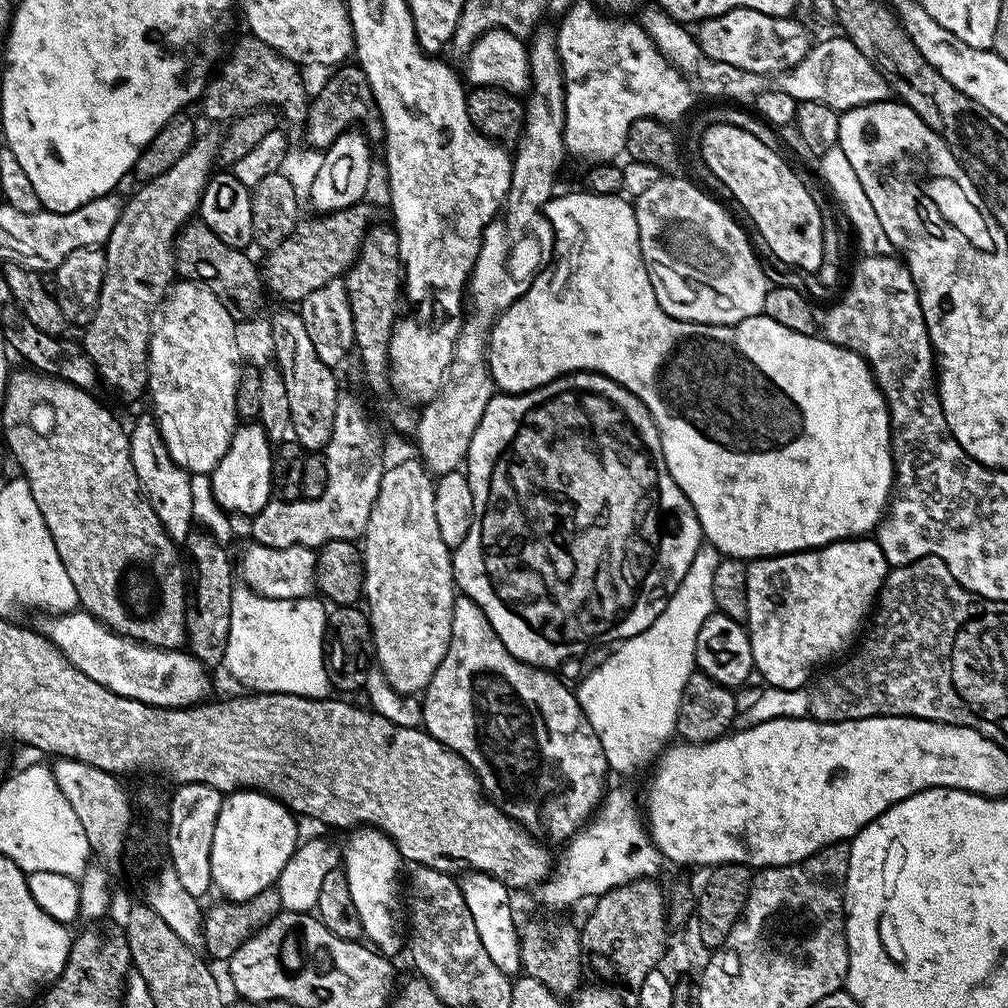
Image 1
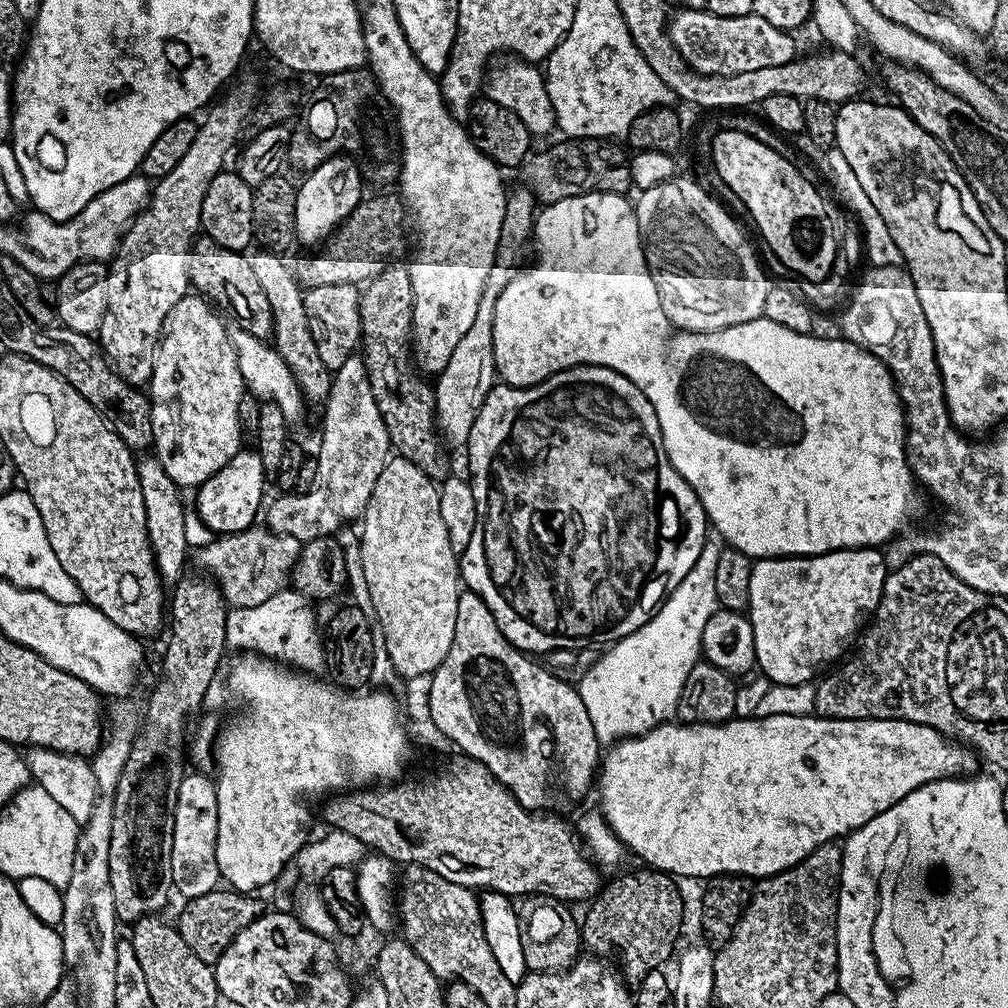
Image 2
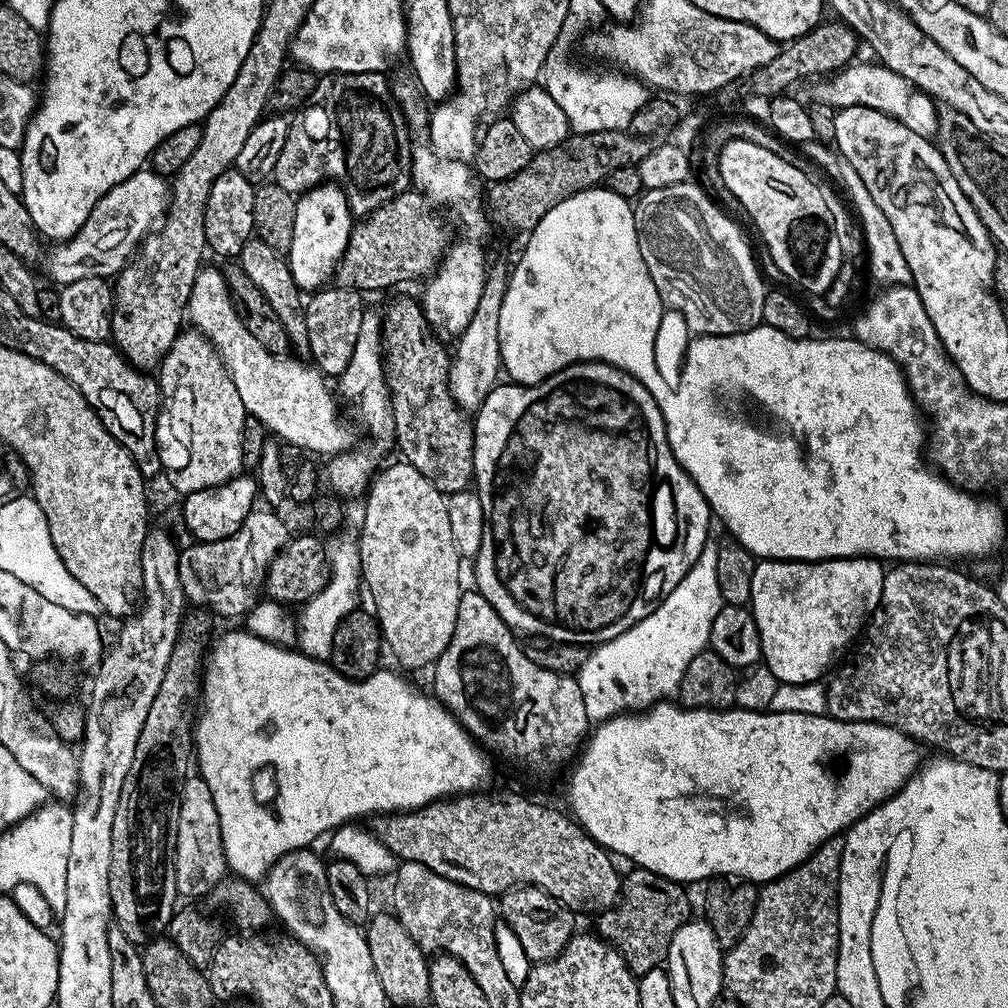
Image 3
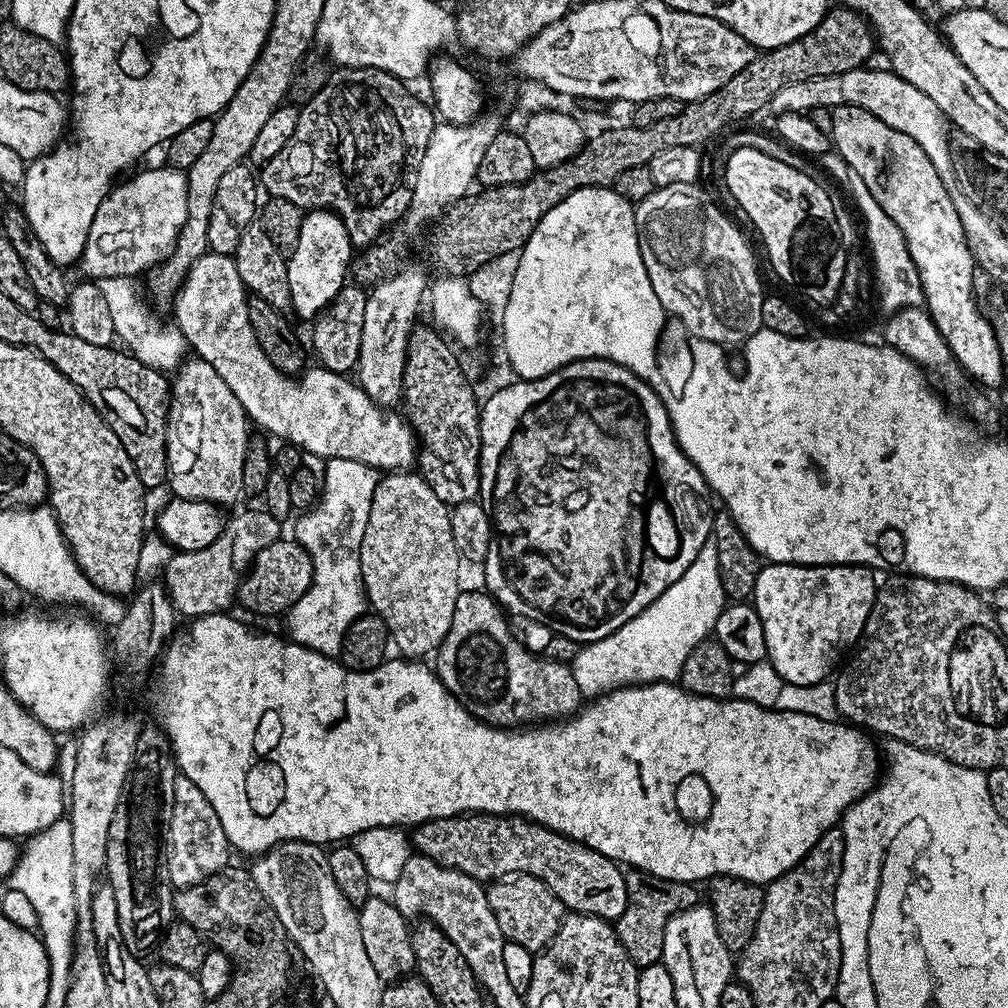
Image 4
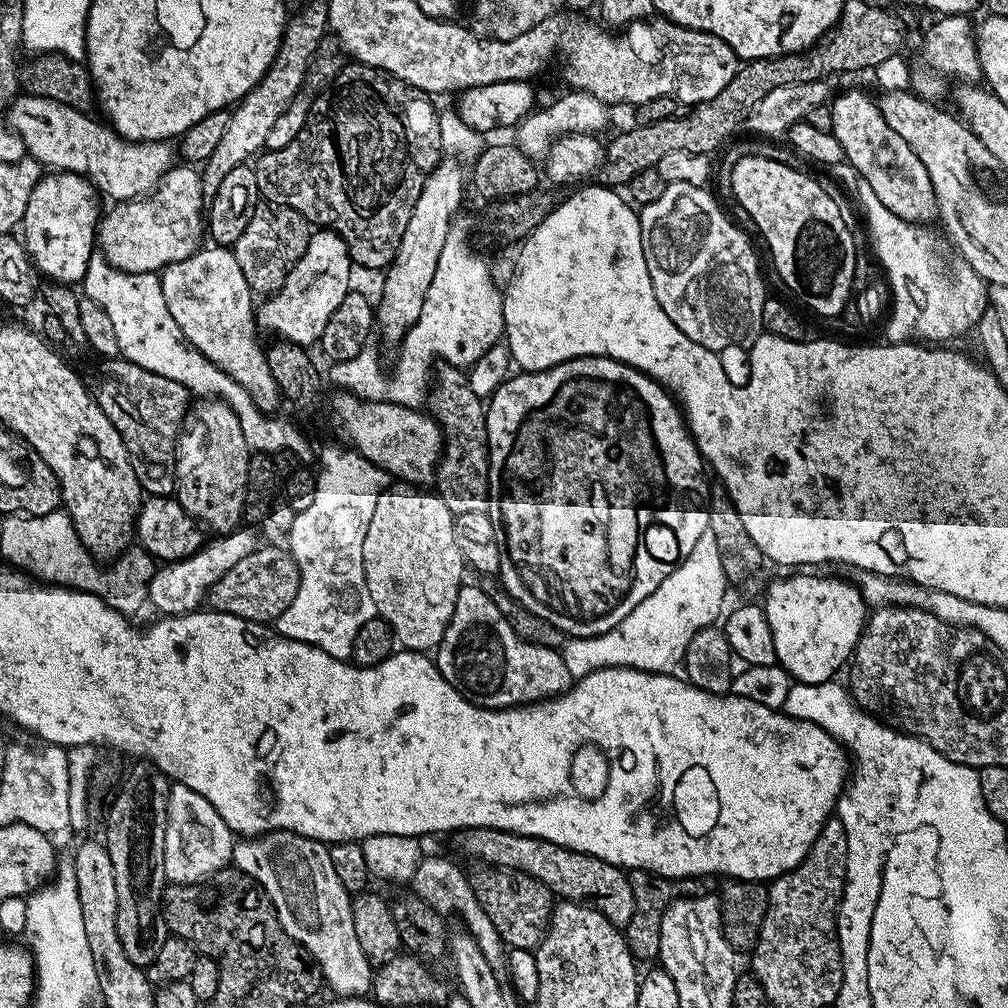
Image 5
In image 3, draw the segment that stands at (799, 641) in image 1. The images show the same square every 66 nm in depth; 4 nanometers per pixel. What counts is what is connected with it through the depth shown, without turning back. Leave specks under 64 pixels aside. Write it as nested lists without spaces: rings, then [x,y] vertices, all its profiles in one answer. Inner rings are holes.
[[[852,556],[848,560],[768,560],[768,588],[761,587],[758,592],[760,608],[753,607],[751,614],[756,619],[758,634],[760,635],[760,655],[763,667],[773,672],[774,678],[782,684],[811,684],[821,679],[820,675],[840,656],[840,651],[861,635],[862,629],[867,625],[871,615],[876,611],[882,598],[884,585],[885,565],[879,559],[867,556]]]

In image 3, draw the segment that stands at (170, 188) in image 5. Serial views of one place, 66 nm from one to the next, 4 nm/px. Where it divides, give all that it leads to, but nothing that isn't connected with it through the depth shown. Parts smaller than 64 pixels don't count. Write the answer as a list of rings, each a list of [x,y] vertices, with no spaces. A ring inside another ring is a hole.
[[[151,170],[130,174],[118,186],[111,188],[96,203],[90,218],[69,240],[57,243],[52,253],[47,253],[47,278],[53,285],[63,286],[78,282],[78,278],[103,276],[115,278],[136,255],[145,236],[163,221],[170,203],[170,184],[165,177]]]

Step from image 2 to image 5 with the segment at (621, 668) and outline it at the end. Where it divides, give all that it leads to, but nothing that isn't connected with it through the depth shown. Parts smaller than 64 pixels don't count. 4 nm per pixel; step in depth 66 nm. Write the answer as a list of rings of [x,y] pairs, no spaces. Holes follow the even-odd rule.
[[[704,532],[698,542],[694,542],[694,550],[690,550],[687,558],[680,563],[650,594],[650,598],[642,598],[618,626],[606,630],[601,636],[578,636],[569,639],[562,649],[562,655],[566,662],[566,670],[574,678],[579,678],[596,672],[599,668],[637,668],[640,672],[658,672],[661,674],[671,673],[681,667],[686,646],[698,630],[713,627],[717,623],[716,615],[720,612],[720,607],[724,604],[724,591],[729,591],[728,579],[722,574],[722,557],[718,555],[718,545],[714,542],[714,534]]]

